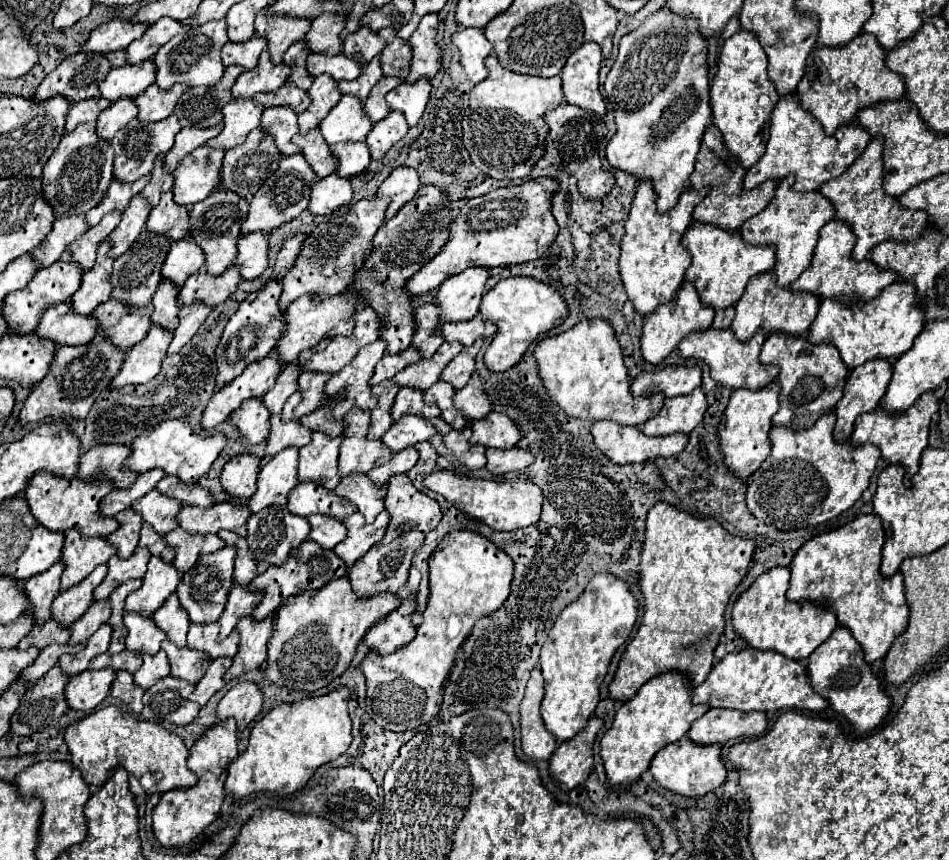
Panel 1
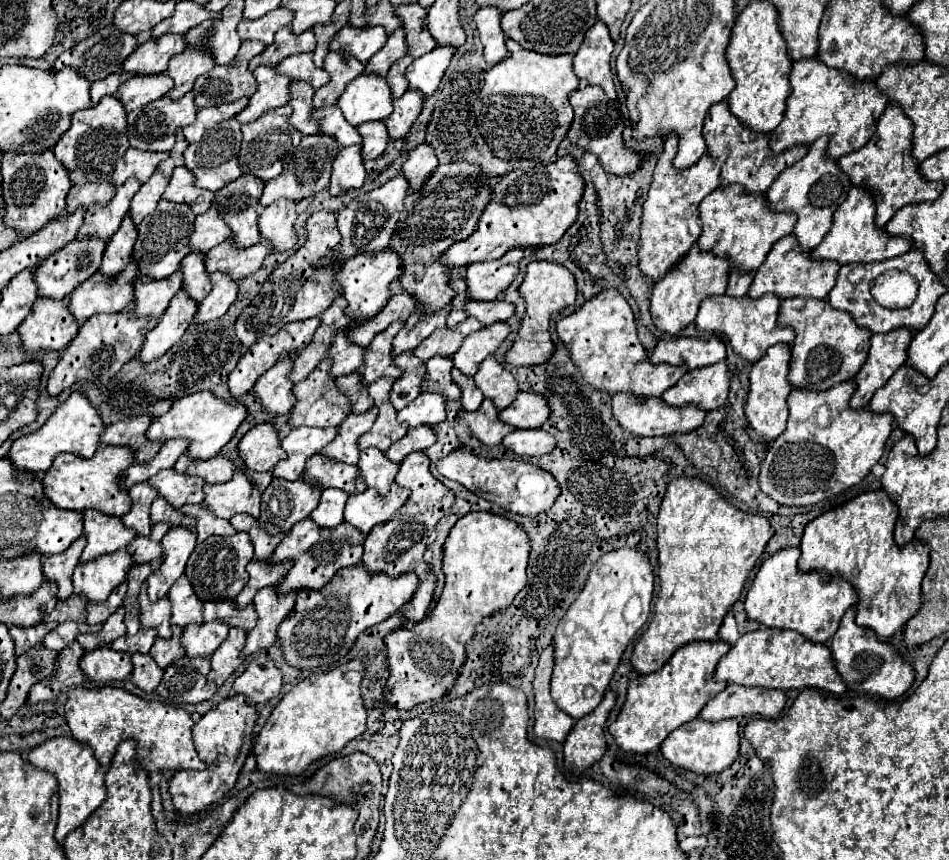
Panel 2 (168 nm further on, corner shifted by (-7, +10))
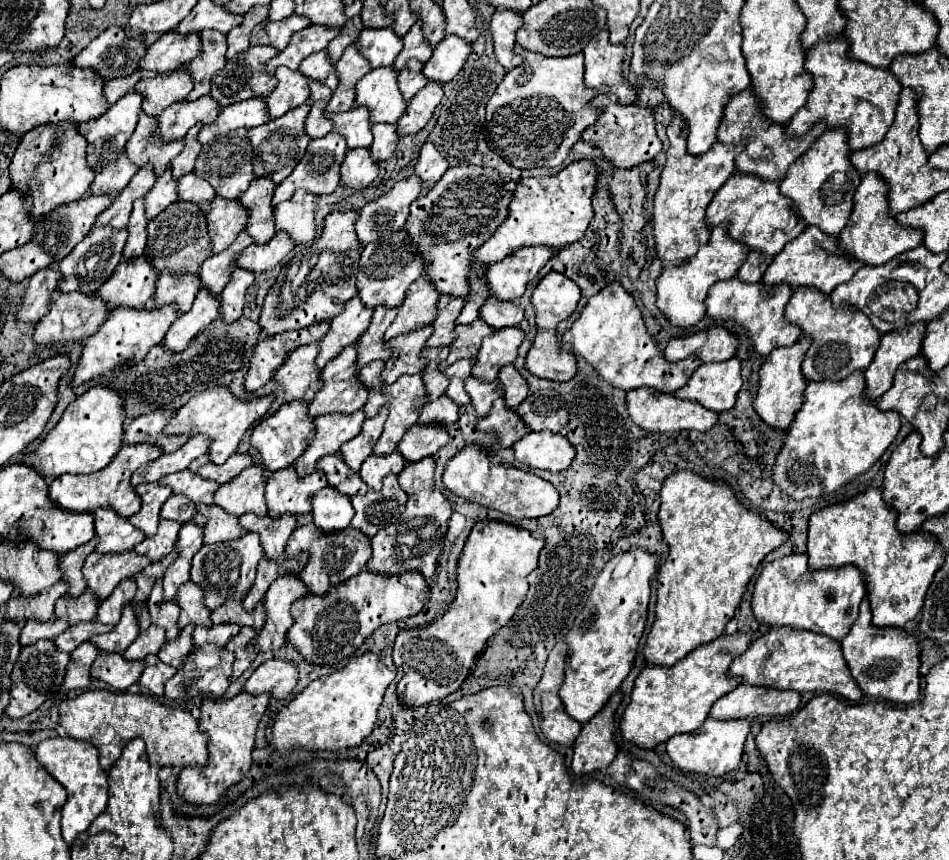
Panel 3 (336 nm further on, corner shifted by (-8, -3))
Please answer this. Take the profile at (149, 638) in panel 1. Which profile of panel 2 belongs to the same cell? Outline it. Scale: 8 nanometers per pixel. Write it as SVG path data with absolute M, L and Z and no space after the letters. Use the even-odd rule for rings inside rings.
M161 597L159 601L155 603L149 603L143 607L141 611L141 627L157 627L159 631L159 637L163 639L169 639L171 637L171 623L169 623L169 617L171 617L171 603L167 597Z

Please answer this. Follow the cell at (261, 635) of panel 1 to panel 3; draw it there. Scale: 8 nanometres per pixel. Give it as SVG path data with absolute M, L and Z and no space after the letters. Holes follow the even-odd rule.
M286 574L272 582L262 602L266 610L266 624L256 636L256 646L260 652L278 650L286 642L286 632L294 624L290 606L306 594L308 588L294 574Z

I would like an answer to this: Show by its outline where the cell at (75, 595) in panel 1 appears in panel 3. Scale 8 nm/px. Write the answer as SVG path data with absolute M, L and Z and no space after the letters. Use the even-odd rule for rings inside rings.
M134 550L122 552L122 554L92 552L84 562L82 574L88 582L88 590L98 600L106 600L122 580L134 578L148 564L150 560L144 556L138 556Z

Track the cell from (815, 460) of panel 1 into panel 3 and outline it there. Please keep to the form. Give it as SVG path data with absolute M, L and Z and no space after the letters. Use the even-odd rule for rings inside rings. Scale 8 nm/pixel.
M862 372L850 374L844 382L808 382L804 402L772 470L772 482L790 500L820 498L844 488L856 476L868 472L896 438L900 416L876 410L876 404L864 400L864 388Z

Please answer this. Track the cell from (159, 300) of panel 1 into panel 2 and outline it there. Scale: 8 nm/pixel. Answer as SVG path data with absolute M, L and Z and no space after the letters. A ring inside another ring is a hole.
M189 253L189 257L185 257L185 261L181 263L181 271L185 277L185 291L201 303L211 289L209 273L205 269L205 253Z

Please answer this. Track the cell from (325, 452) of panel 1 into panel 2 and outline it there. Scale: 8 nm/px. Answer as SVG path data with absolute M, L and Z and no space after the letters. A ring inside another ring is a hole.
M371 407L365 413L349 413L349 417L341 423L341 427L337 427L337 437L321 451L327 457L333 457L337 461L349 463L349 465L357 465L359 461L359 449L357 449L357 441L363 433L367 433L373 423L377 419L377 407Z

